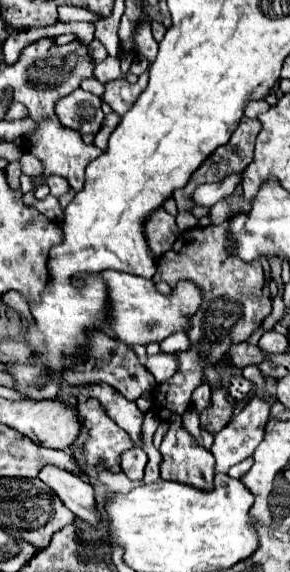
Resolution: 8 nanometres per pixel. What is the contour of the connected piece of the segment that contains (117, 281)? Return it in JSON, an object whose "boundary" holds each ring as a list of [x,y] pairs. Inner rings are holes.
{"boundary":[[[104,272],[102,274],[108,284],[110,296],[110,328],[116,332],[118,340],[124,344],[142,344],[148,346],[152,342],[162,342],[174,332],[188,332],[190,330],[190,316],[202,304],[202,292],[192,280],[180,280],[170,294],[162,294],[156,290],[152,280],[146,280],[136,274],[126,272]]]}

